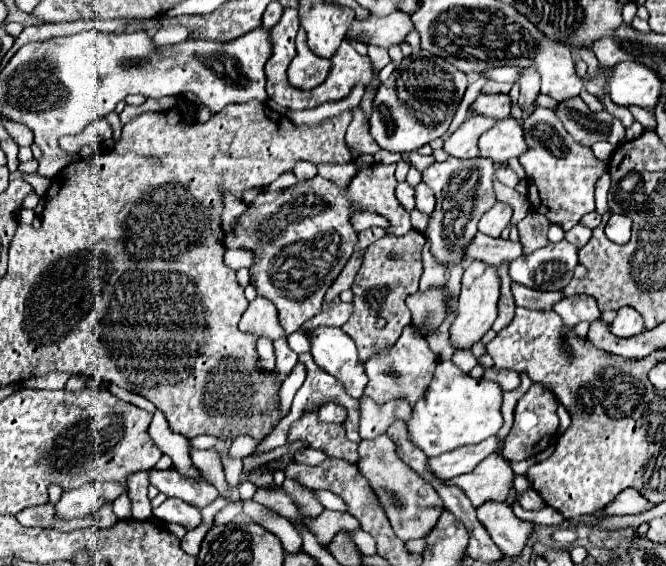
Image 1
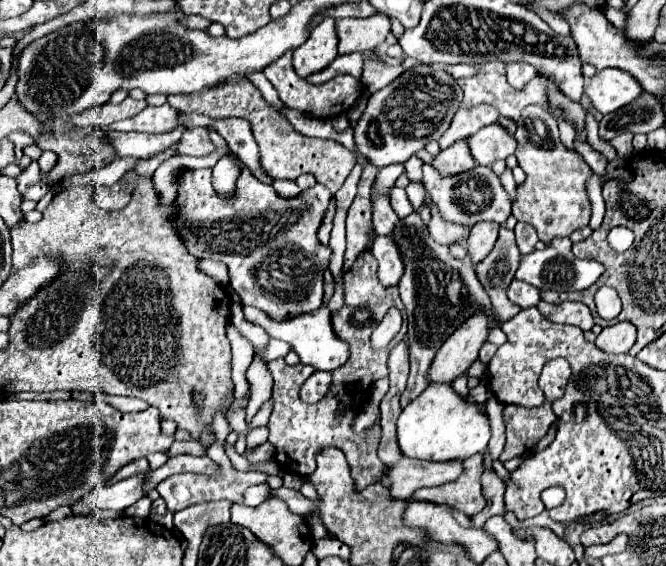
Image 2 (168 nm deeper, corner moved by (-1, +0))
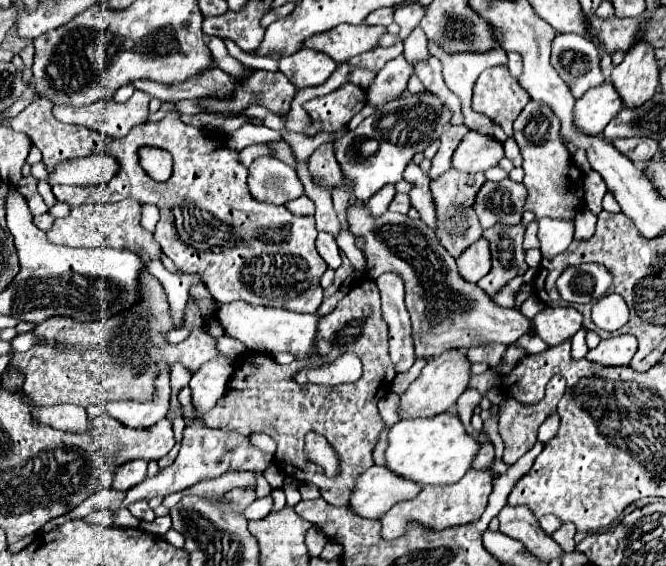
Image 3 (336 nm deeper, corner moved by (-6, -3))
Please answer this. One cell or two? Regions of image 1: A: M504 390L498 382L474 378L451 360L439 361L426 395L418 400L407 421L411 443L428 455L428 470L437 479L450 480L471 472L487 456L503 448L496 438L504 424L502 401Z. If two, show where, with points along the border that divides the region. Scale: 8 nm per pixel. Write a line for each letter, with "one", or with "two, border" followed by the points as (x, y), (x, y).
A: two, border (495, 436), (492, 435), (480, 442), (455, 447), (449, 451), (429, 457)

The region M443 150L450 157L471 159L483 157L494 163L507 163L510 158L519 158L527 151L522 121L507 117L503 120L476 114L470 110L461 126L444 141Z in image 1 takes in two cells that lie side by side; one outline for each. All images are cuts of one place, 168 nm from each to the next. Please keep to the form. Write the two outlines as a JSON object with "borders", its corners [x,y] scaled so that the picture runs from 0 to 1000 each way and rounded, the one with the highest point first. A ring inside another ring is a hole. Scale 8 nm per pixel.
{"borders":[[[[706,194],[692,223],[667,249],[665,265],[676,277],[707,281],[719,277],[718,249],[721,240],[748,217],[748,210],[715,201]]],[[[761,207],[721,240],[719,277],[742,288],[761,288],[766,279],[779,279],[791,267],[784,214]]]]}

